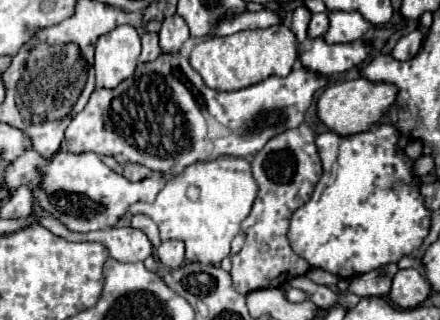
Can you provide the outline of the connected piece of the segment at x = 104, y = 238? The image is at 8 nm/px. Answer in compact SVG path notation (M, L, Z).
M52 215L40 217L38 223L48 231L52 231L54 235L64 237L68 241L98 241L110 251L110 257L114 257L116 261L124 261L124 263L144 261L148 255L152 255L152 243L148 241L148 237L142 231L132 227L122 227L122 229L112 227L104 231L94 231L94 233L76 233L66 229Z

